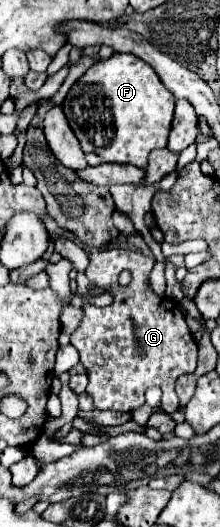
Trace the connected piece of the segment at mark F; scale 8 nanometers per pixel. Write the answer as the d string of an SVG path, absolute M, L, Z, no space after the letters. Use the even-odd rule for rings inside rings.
M114 53L106 61L94 63L68 91L62 109L64 115L82 145L84 153L96 153L106 163L128 163L144 169L152 149L166 147L166 137L172 125L176 97L162 85L156 71L132 53Z

